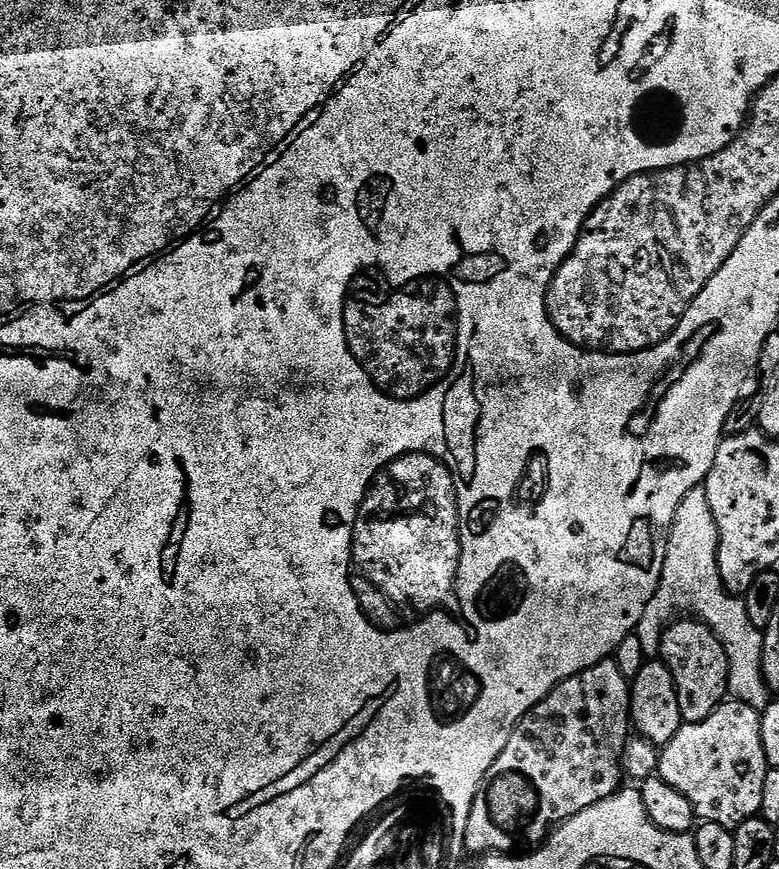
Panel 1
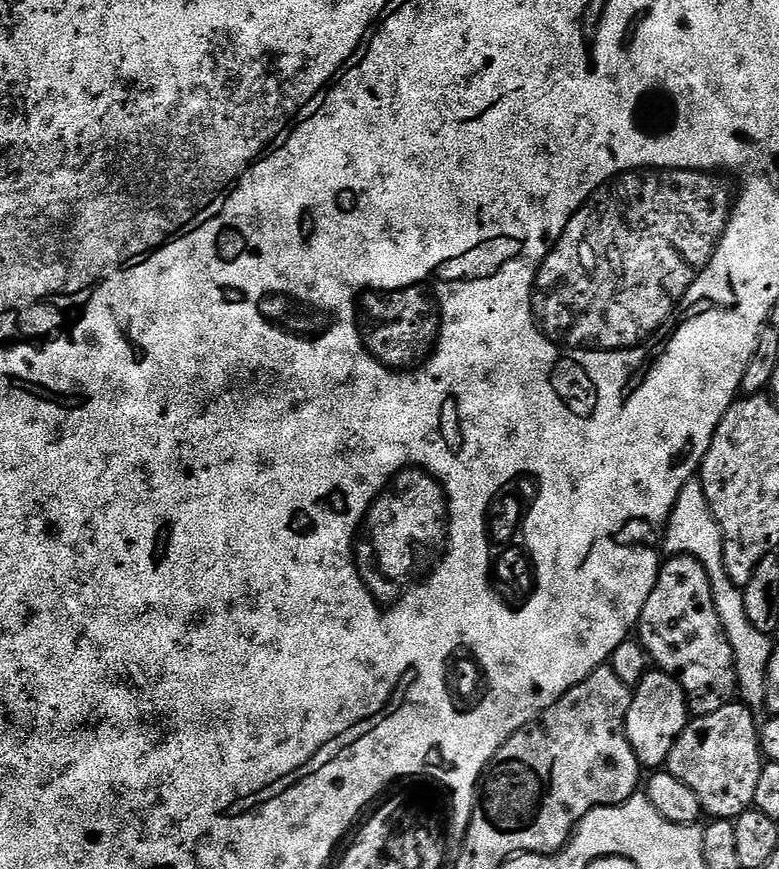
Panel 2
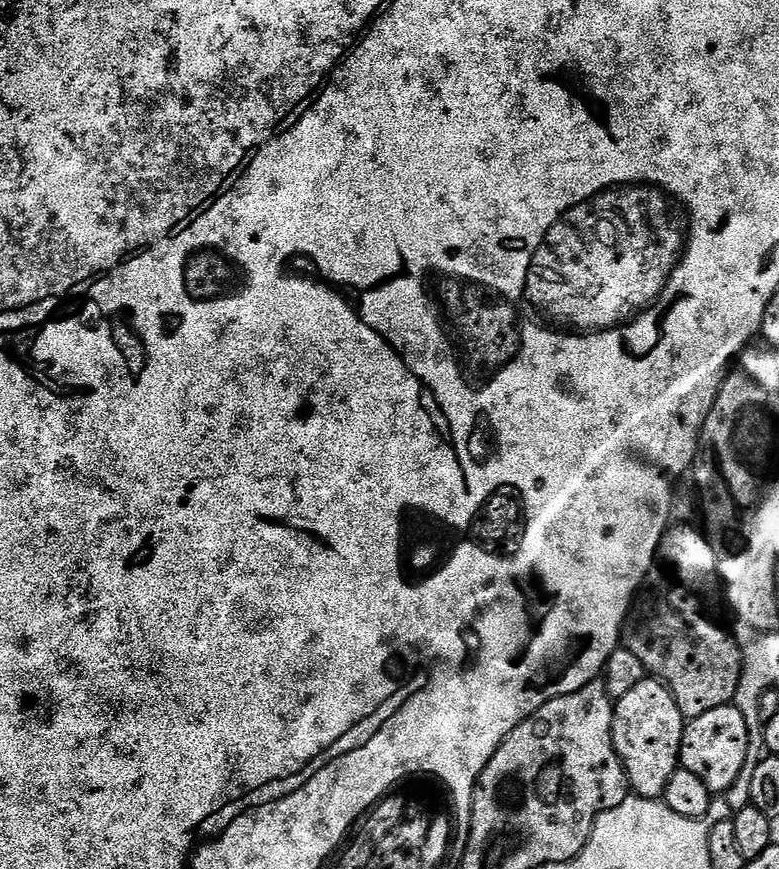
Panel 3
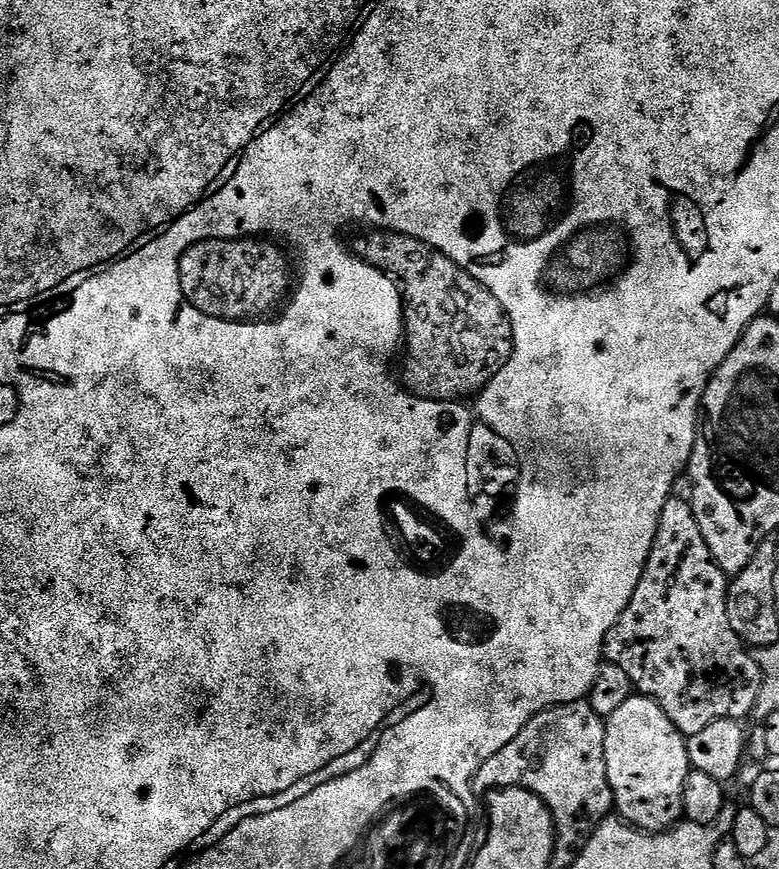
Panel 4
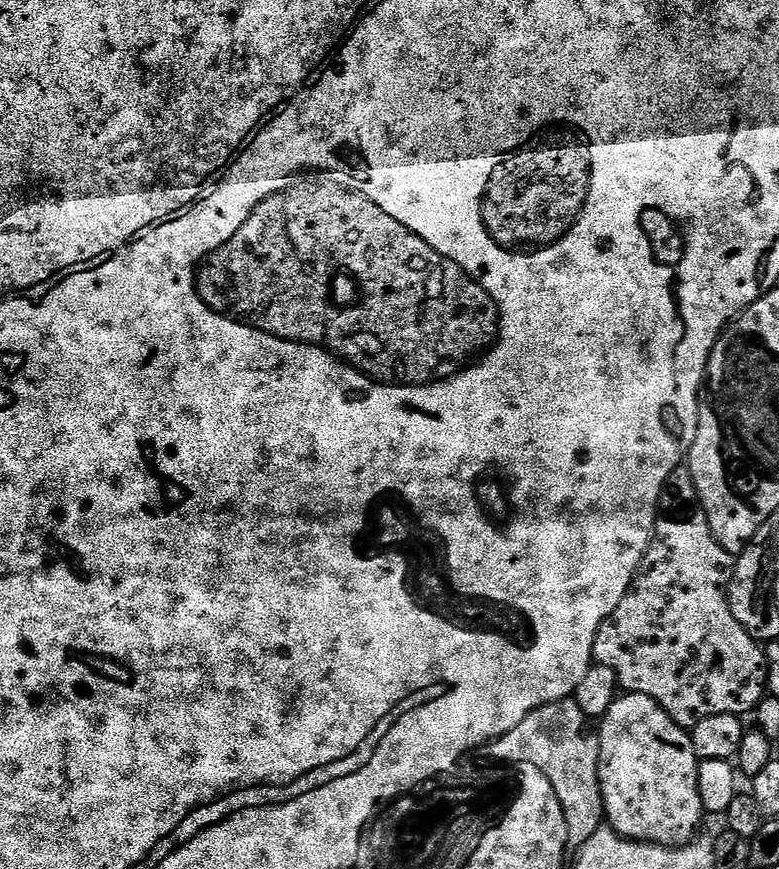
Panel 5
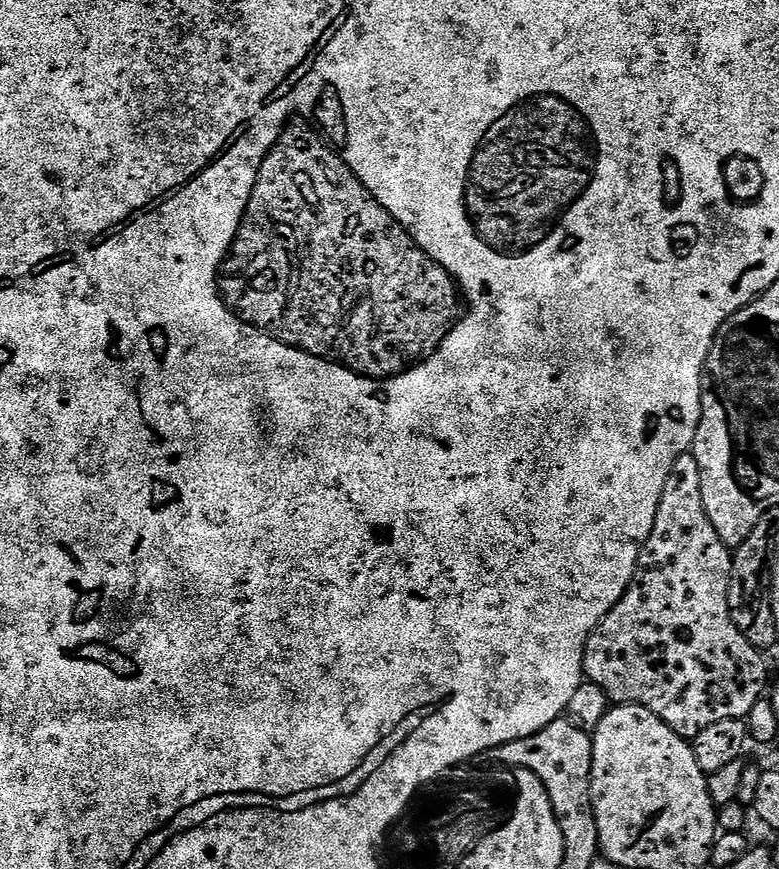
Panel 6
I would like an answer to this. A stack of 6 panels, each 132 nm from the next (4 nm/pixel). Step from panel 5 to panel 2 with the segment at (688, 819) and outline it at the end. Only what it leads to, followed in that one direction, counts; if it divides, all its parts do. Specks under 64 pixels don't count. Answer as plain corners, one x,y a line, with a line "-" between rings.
650,670
633,691
630,710
626,714
626,734
638,762
645,769
660,770
668,763
674,742
687,726
690,713
679,679
671,672

